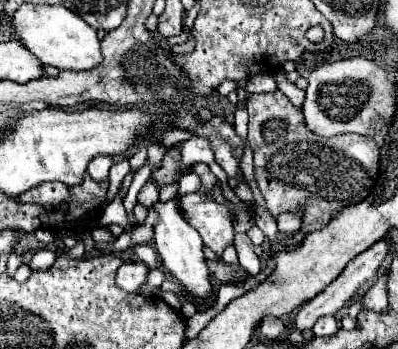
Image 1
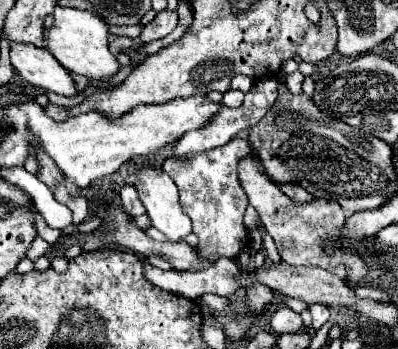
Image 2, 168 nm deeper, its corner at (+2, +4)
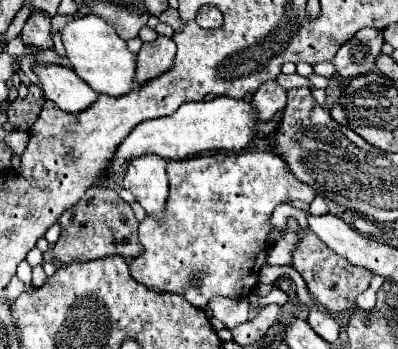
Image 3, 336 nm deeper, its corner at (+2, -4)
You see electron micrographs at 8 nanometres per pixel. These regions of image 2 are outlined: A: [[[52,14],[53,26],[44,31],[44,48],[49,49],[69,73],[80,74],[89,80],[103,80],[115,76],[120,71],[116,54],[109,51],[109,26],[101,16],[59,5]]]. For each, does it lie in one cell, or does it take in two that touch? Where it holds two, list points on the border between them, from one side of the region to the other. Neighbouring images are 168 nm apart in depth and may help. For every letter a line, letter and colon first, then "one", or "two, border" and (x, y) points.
A: one

